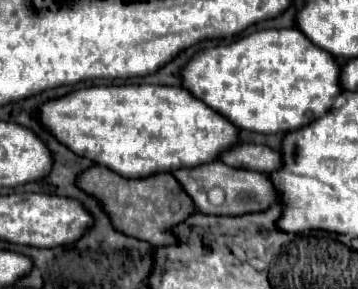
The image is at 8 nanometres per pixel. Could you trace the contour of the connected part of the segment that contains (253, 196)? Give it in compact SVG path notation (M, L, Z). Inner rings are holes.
M211 162L203 164L199 168L183 168L183 172L171 172L175 180L183 186L183 190L193 198L195 206L203 214L213 214L213 216L241 216L247 212L263 212L267 210L275 200L275 190L271 188L271 182L267 176L251 170L241 170L241 168L231 168L225 166L223 162ZM211 188L221 188L225 192L225 202L219 206L213 206L207 198L207 192Z

